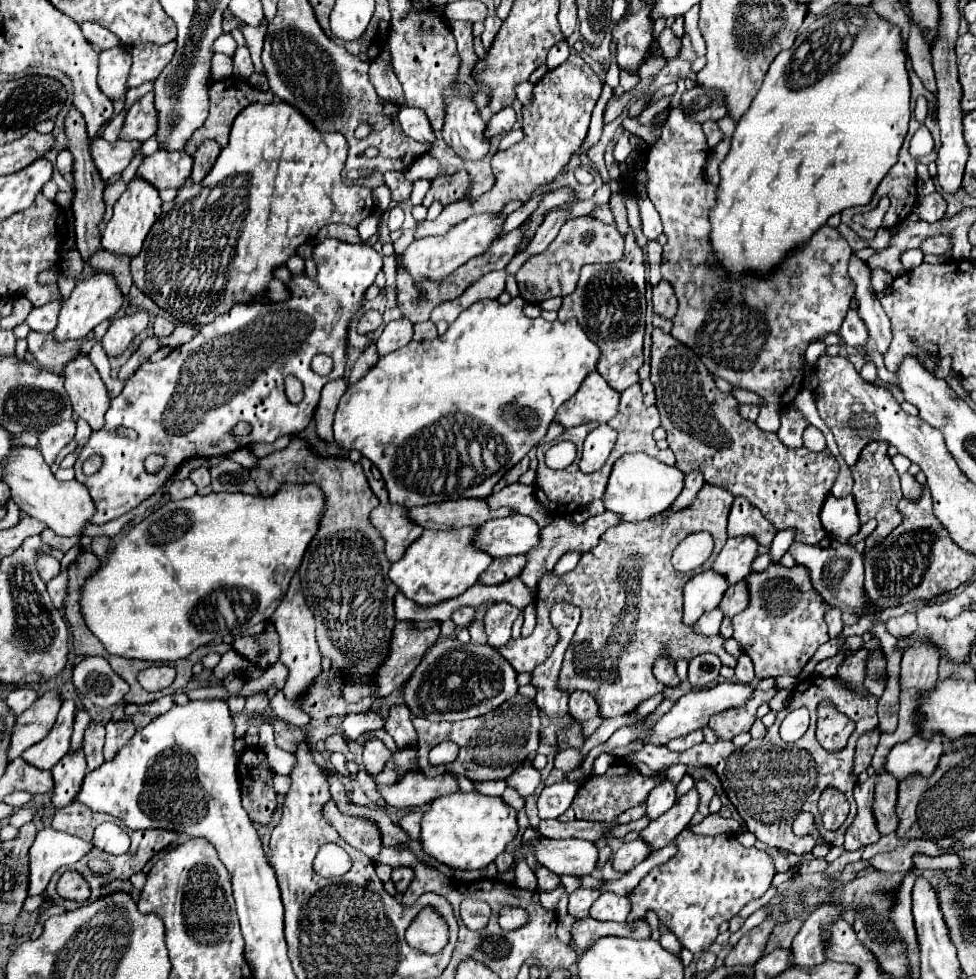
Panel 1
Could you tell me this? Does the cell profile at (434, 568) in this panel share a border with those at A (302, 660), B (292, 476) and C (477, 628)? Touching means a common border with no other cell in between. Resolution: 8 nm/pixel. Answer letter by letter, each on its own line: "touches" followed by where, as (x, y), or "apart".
A: apart
B: touches (391, 580)
C: apart

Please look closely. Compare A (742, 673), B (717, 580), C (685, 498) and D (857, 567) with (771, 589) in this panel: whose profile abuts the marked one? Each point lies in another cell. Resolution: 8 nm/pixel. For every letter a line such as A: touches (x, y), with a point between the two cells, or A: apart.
A: touches (752, 664)
B: apart
C: apart
D: touches (813, 585)

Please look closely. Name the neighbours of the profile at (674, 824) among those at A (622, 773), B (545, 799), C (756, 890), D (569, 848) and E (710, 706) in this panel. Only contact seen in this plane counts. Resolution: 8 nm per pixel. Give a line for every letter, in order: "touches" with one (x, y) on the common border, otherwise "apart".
A: apart
B: apart
C: touches (679, 834)
D: apart
E: apart

